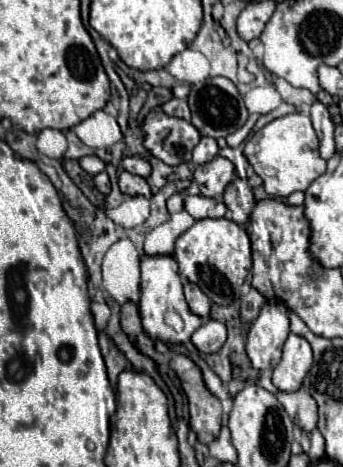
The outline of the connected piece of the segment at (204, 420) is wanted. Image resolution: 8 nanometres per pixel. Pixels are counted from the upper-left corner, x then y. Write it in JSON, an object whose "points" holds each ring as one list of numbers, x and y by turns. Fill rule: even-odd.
{"points":[[175,355,171,359,171,369,181,379,183,391,187,393,191,429,197,433,197,439,205,445,215,441,221,431,221,403,205,387,201,369,185,355]]}

